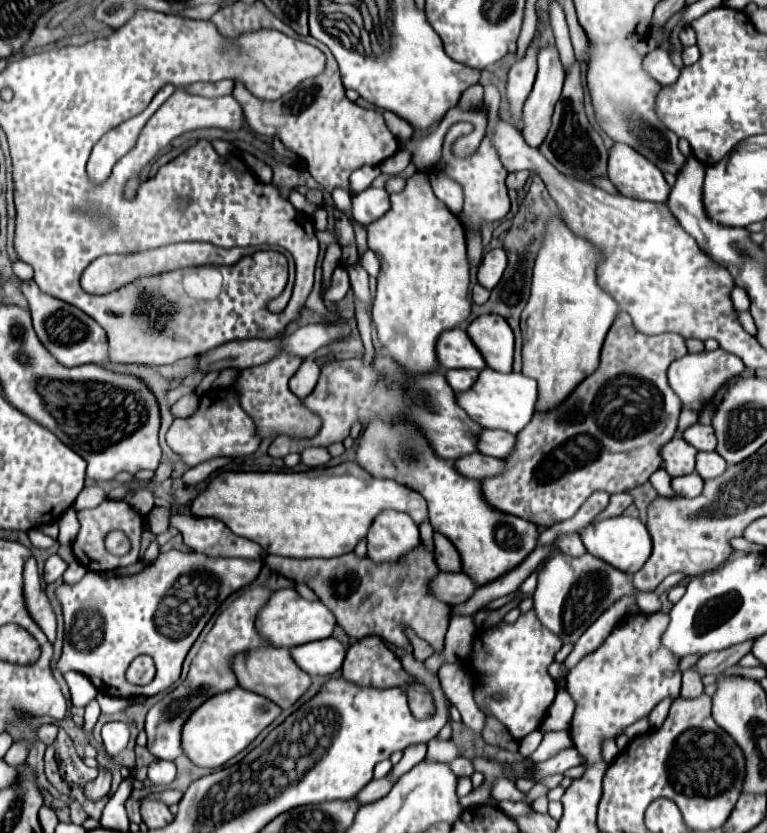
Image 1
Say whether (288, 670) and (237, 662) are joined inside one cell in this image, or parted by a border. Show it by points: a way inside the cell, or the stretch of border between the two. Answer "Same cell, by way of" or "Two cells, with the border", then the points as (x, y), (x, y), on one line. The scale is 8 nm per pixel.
Same cell, by way of (251, 682)

